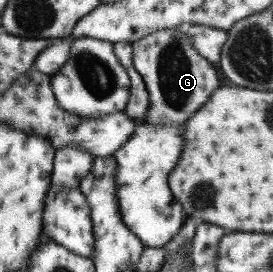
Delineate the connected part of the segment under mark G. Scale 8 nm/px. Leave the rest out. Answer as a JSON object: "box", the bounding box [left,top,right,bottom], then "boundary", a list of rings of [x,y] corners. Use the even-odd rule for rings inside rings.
{"box":[130,27,219,124],"boundary":[[[182,27],[156,30],[130,45],[132,65],[141,76],[148,94],[148,107],[142,122],[179,124],[187,120],[189,114],[195,112],[219,86],[219,78],[212,63],[196,53]]]}

